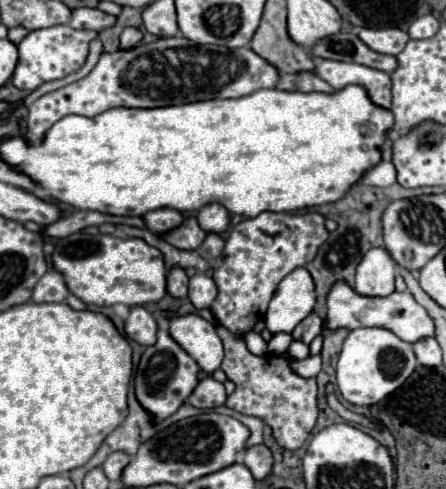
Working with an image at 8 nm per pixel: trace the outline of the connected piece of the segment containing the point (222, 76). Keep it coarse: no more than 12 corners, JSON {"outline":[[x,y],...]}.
{"outline":[[167,37],[103,53],[39,97],[43,141],[65,115],[243,97],[279,71],[251,47]]}

